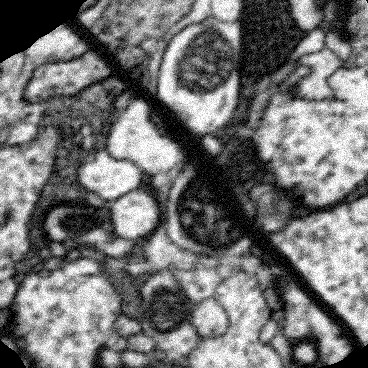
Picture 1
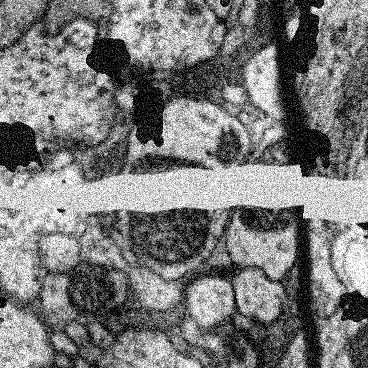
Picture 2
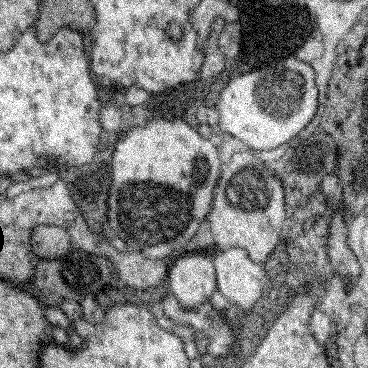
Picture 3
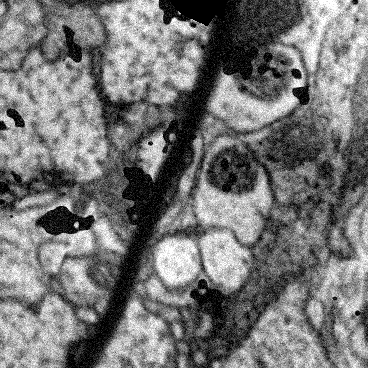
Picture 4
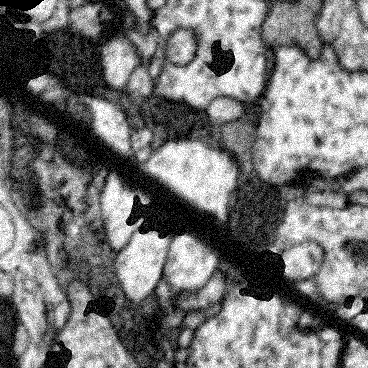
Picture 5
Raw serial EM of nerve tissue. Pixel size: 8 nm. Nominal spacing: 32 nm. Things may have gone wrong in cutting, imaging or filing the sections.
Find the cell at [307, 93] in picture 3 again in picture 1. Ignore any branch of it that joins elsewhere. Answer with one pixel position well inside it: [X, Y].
[196, 84]

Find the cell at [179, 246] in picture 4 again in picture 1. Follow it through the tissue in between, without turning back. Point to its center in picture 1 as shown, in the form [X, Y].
[133, 214]

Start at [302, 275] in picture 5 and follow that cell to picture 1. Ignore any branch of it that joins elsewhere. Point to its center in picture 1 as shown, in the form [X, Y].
[209, 319]

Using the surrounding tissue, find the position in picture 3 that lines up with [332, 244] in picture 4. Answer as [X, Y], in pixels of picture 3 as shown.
[336, 259]

